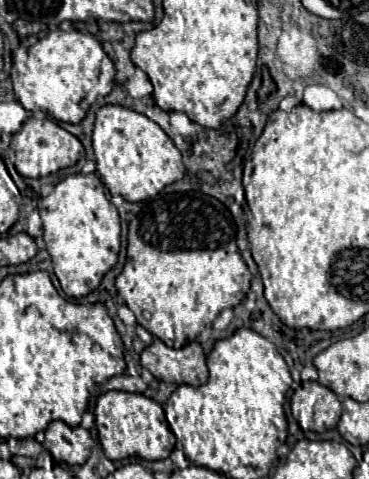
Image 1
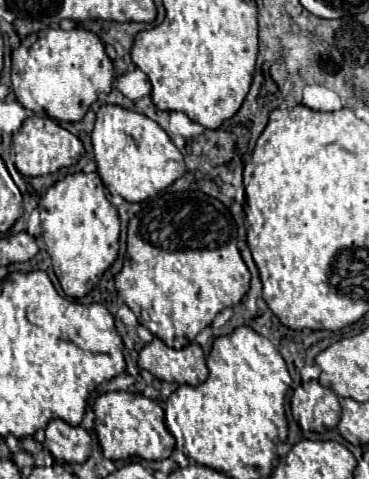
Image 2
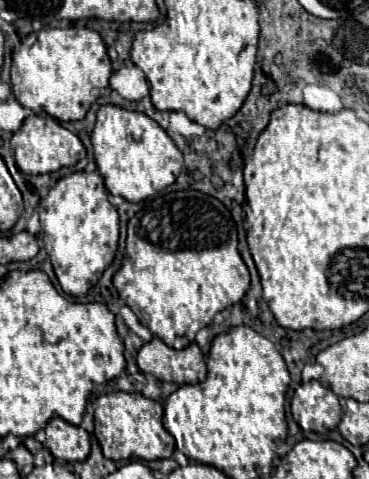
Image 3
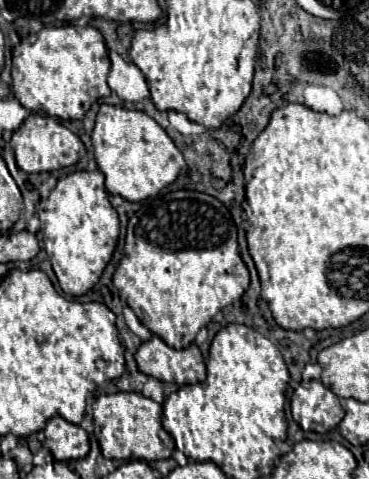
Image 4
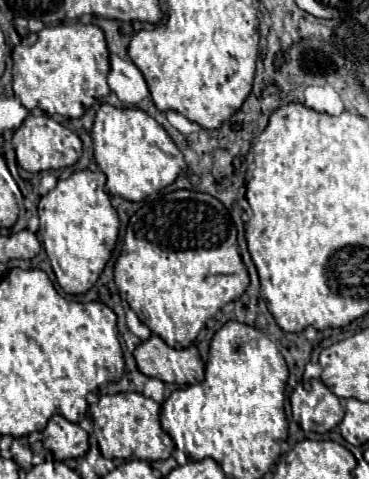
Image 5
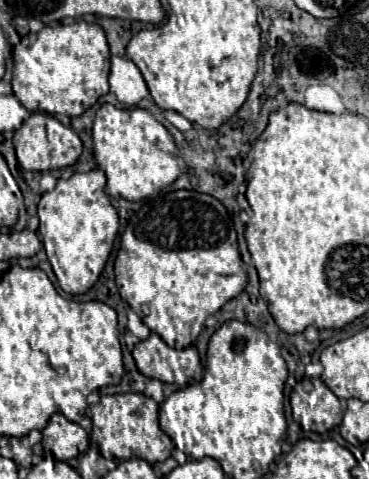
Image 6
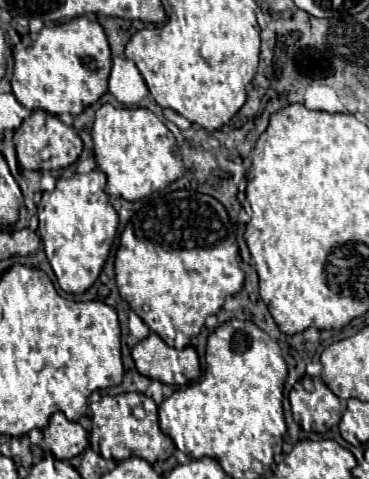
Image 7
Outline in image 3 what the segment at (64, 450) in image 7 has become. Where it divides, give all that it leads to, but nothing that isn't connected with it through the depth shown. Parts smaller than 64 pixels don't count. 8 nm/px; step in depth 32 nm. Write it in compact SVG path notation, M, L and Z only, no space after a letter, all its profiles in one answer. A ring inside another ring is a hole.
M52 418L46 426L46 442L52 456L60 462L84 462L90 454L90 436L82 426Z

